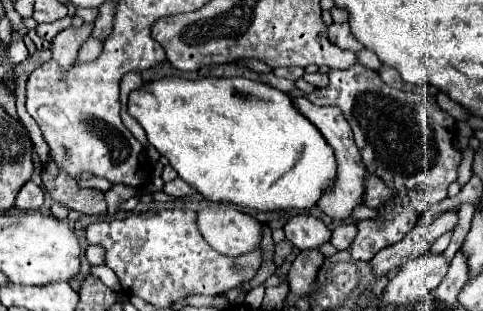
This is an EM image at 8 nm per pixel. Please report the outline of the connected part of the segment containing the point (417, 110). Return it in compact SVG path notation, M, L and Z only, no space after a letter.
M352 64L346 70L330 70L328 76L330 76L330 84L326 88L314 88L312 92L302 94L302 96L318 106L330 104L330 106L342 108L346 120L352 126L356 146L364 158L368 172L378 174L396 192L396 196L392 198L392 202L388 206L378 208L380 218L358 222L358 236L352 242L350 254L354 260L370 262L376 252L400 242L418 224L418 218L432 204L446 198L448 186L450 186L450 182L456 180L456 170L458 170L458 164L462 158L462 154L454 148L456 120L436 104L434 96L414 94L414 92L404 92L404 90L392 88L380 80L378 72L374 72L362 64Z

